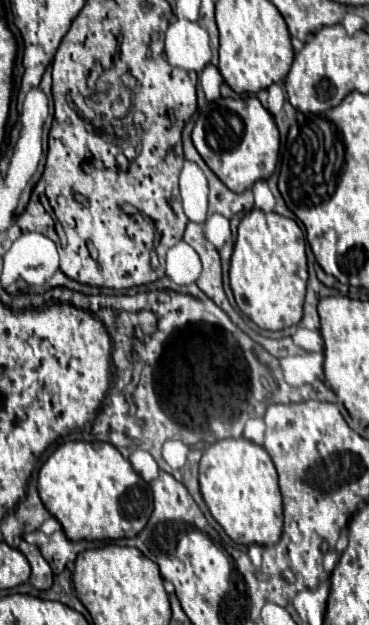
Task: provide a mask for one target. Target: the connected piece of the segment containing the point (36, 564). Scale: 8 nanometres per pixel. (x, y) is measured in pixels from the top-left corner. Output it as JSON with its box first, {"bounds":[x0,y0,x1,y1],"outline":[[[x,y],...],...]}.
{"bounds":[19,540,53,590],"outline":[[[23,540],[19,544],[19,550],[27,556],[27,560],[31,564],[31,584],[37,590],[49,590],[53,584],[53,572],[51,572],[51,566],[45,562],[43,554],[39,552],[39,548],[33,544],[27,544]]]}

